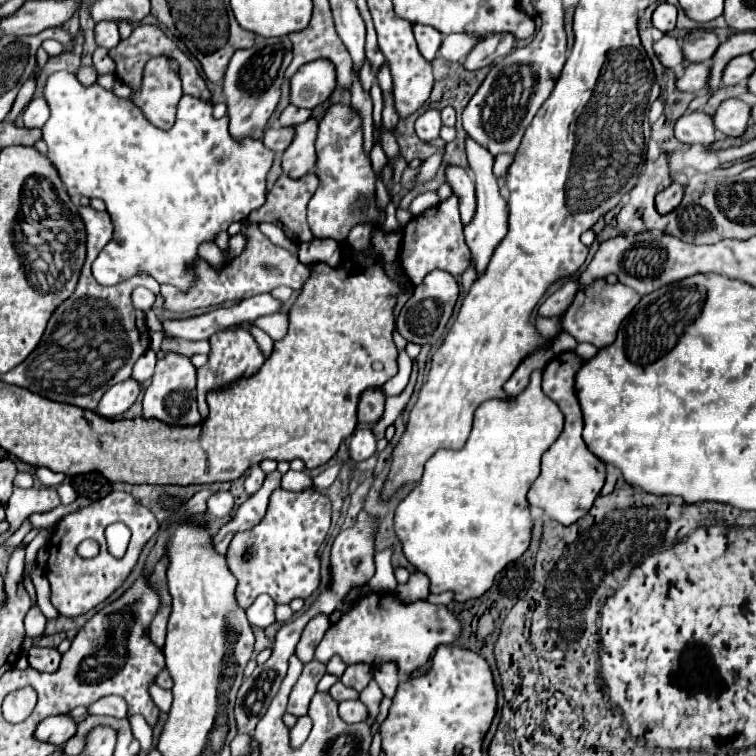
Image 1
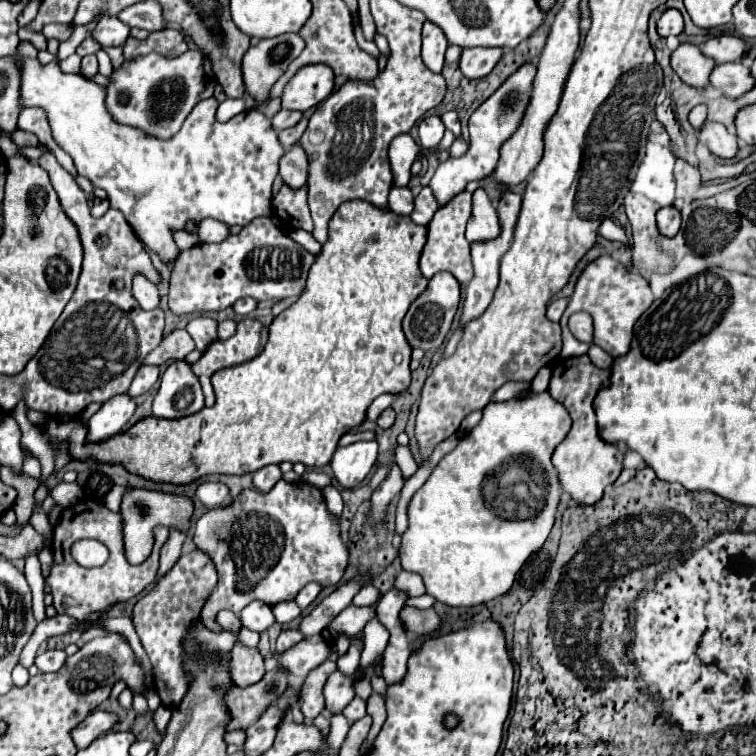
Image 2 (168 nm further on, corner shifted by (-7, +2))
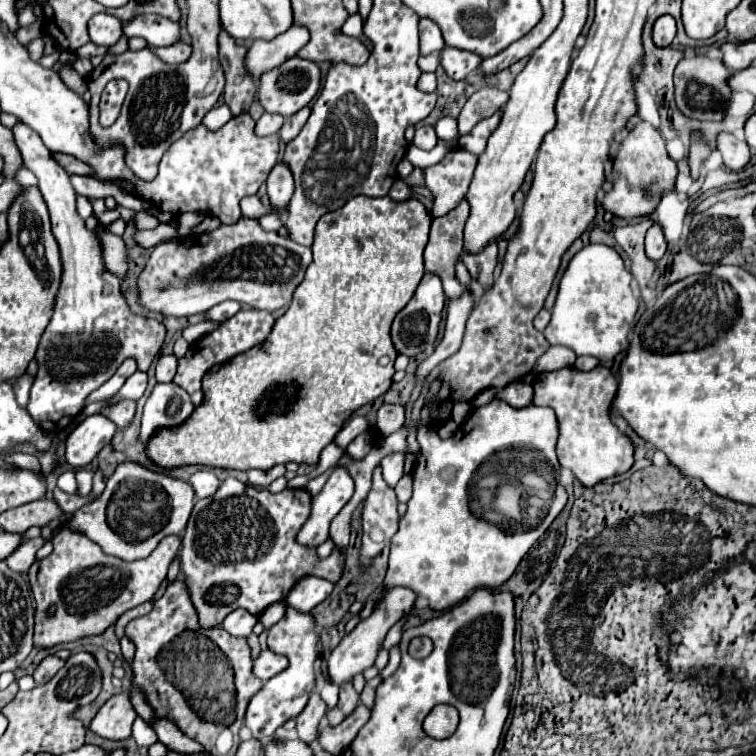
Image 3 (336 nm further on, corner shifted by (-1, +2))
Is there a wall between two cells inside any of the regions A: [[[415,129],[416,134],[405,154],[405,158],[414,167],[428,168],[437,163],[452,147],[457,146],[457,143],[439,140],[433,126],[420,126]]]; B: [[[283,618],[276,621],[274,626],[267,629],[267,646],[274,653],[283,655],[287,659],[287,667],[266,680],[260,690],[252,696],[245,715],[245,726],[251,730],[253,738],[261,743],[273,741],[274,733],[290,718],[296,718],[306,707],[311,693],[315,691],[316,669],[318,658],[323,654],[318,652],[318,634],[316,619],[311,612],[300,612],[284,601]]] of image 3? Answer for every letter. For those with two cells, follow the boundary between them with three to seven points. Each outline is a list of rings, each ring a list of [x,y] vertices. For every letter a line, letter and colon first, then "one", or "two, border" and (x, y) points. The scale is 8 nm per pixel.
A: two, border (438, 139), (431, 149), (426, 150), (410, 144)
B: one

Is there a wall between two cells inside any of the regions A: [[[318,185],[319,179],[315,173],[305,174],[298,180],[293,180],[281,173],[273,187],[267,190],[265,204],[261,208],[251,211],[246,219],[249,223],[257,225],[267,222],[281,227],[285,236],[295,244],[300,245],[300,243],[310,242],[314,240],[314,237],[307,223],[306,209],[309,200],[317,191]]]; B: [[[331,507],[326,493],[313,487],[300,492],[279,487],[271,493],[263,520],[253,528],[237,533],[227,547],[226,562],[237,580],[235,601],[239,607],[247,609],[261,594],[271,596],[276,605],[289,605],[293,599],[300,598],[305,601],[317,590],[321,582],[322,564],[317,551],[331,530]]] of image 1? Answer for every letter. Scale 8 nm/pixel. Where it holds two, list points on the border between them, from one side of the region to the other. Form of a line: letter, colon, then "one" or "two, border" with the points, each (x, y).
A: one
B: one

